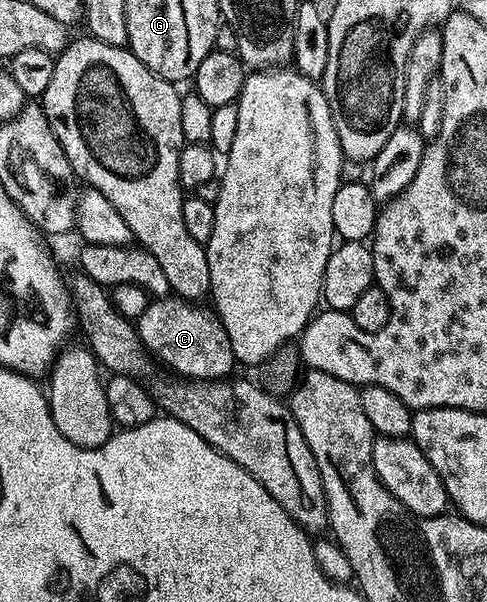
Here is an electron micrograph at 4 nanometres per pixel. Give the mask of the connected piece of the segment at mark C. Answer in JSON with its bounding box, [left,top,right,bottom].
[136,297,236,381]

